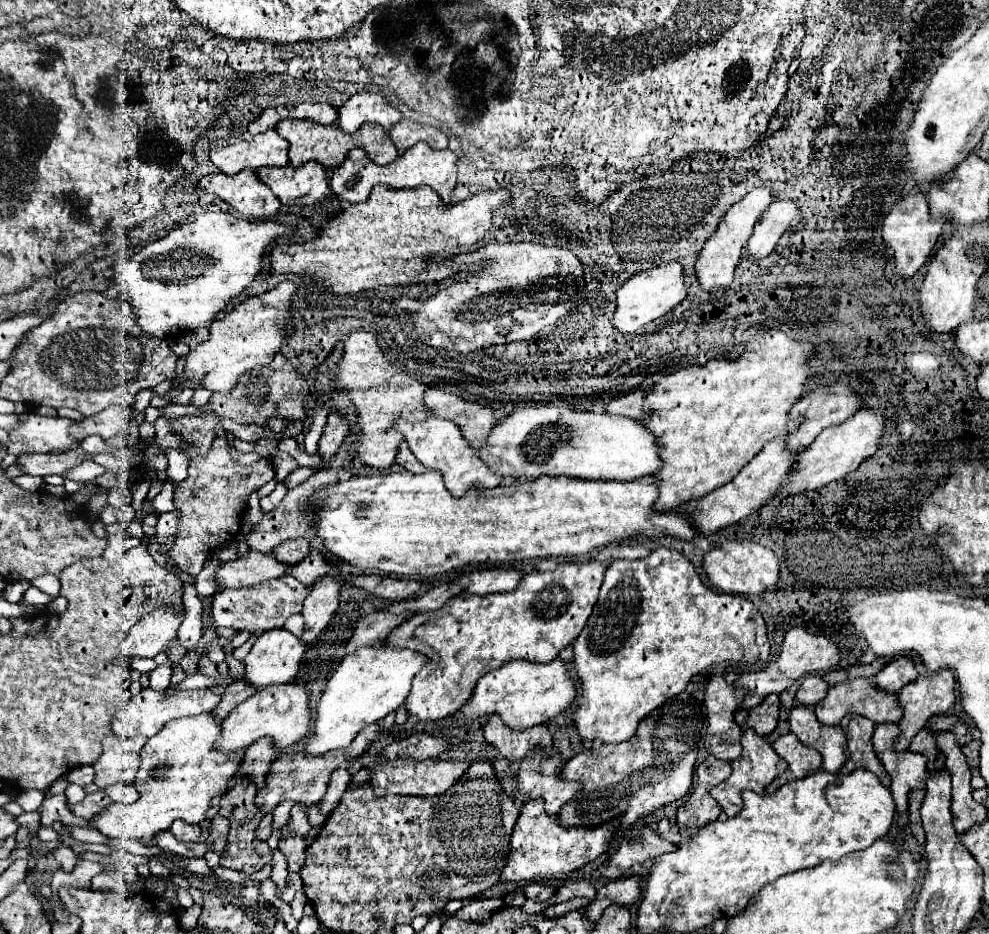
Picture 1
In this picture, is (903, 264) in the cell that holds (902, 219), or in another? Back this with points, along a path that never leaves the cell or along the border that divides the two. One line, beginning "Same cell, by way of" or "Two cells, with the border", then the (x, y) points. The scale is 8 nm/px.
Same cell, by way of (912, 228), (903, 261)

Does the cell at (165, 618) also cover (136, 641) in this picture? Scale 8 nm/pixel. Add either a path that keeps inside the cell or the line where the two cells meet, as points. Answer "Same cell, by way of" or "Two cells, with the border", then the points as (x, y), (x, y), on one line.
Same cell, by way of (150, 629)

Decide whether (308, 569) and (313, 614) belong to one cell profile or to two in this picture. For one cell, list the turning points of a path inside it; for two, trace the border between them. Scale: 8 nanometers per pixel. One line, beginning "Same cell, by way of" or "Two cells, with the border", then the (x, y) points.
Two cells, with the border (311, 586), (316, 584), (317, 580), (327, 576), (336, 576), (341, 582), (345, 583)

